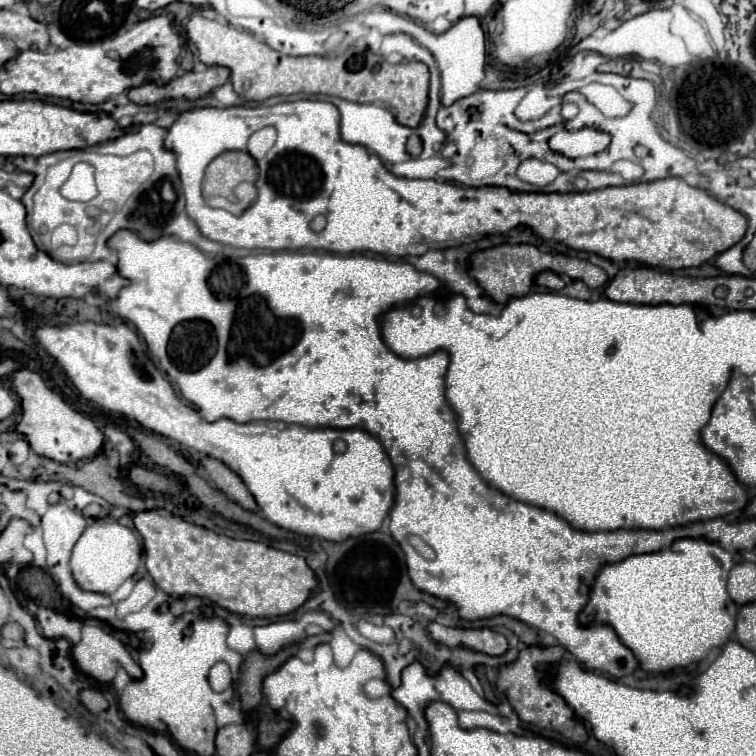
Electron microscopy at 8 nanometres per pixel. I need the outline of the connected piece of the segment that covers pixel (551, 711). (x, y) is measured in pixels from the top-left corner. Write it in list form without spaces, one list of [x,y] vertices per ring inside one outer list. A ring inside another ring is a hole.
[[[529,645],[525,649],[521,649],[519,657],[513,663],[497,669],[497,689],[507,695],[511,707],[517,711],[521,721],[533,723],[533,725],[539,725],[539,727],[547,727],[547,729],[551,727],[553,731],[561,733],[563,737],[581,743],[581,741],[587,741],[587,729],[585,729],[583,721],[575,717],[575,713],[563,701],[563,697],[559,697],[555,691],[551,691],[547,687],[545,669],[537,667],[537,665],[553,665],[553,663],[561,661],[563,653],[565,653],[565,647],[561,647],[561,645],[553,645],[553,647]],[[563,727],[567,727],[567,729],[563,729]]]

